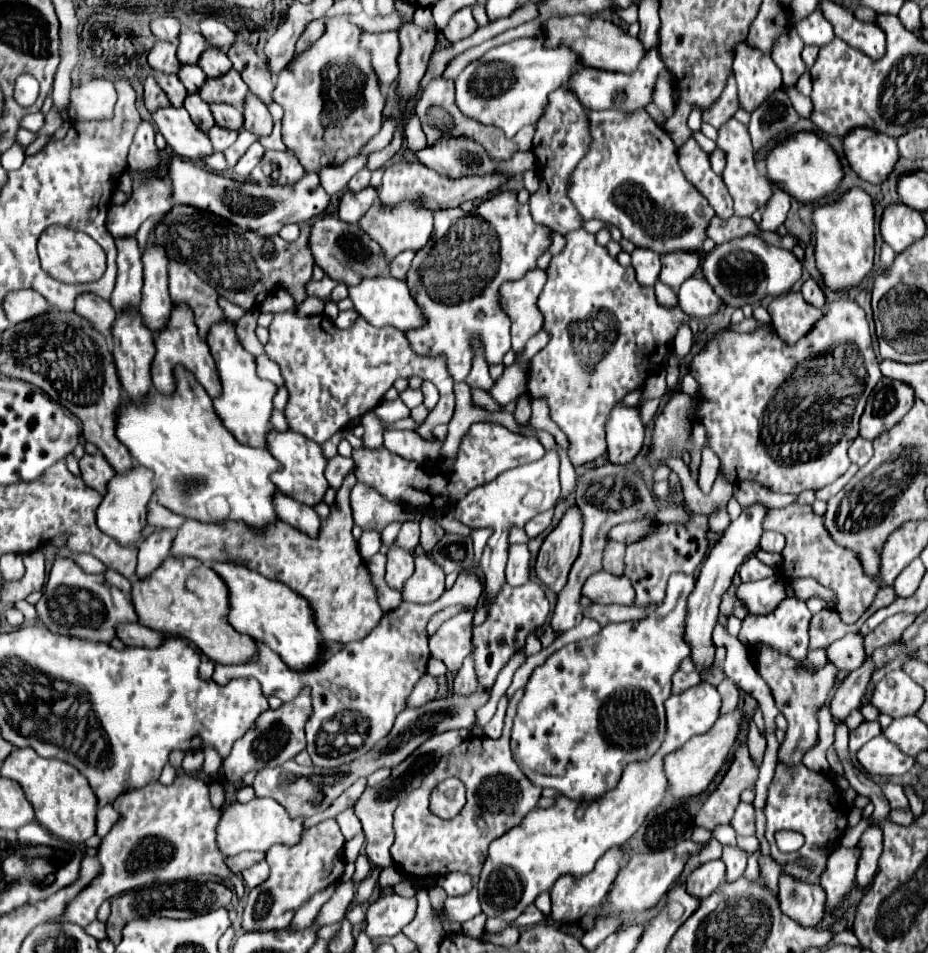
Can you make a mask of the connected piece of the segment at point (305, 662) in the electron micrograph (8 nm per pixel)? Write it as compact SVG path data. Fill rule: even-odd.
M212 562L212 568L228 588L228 622L236 632L270 646L292 670L306 670L316 662L322 650L322 638L312 620L312 610L302 596L282 582L268 580L238 564Z

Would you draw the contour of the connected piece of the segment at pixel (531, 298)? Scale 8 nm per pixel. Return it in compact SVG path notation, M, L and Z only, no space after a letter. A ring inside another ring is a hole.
M536 268L526 278L504 282L500 286L500 308L512 320L512 350L516 362L526 372L528 360L522 358L526 342L542 330L542 312L538 310L538 296L546 284L546 272Z

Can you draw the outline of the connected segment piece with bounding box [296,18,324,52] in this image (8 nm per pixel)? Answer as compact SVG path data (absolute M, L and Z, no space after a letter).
M318 18L318 20L310 22L310 24L306 26L304 34L300 36L300 40L298 40L298 44L296 44L296 50L302 52L302 50L310 48L310 46L312 46L312 44L322 36L322 34L324 34L324 20Z

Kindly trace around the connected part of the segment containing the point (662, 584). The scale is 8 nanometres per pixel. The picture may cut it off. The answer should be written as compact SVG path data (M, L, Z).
M672 494L670 502L676 508L684 508L688 514L688 520L668 522L668 524L658 526L652 534L644 536L638 542L628 544L626 554L624 554L624 576L630 578L632 588L636 592L636 598L634 598L636 608L648 608L650 604L662 602L670 574L674 574L674 572L694 574L700 568L700 564L706 560L706 554L708 554L708 538L706 538L706 534L710 530L708 516L692 512L688 508L686 500L678 494Z

